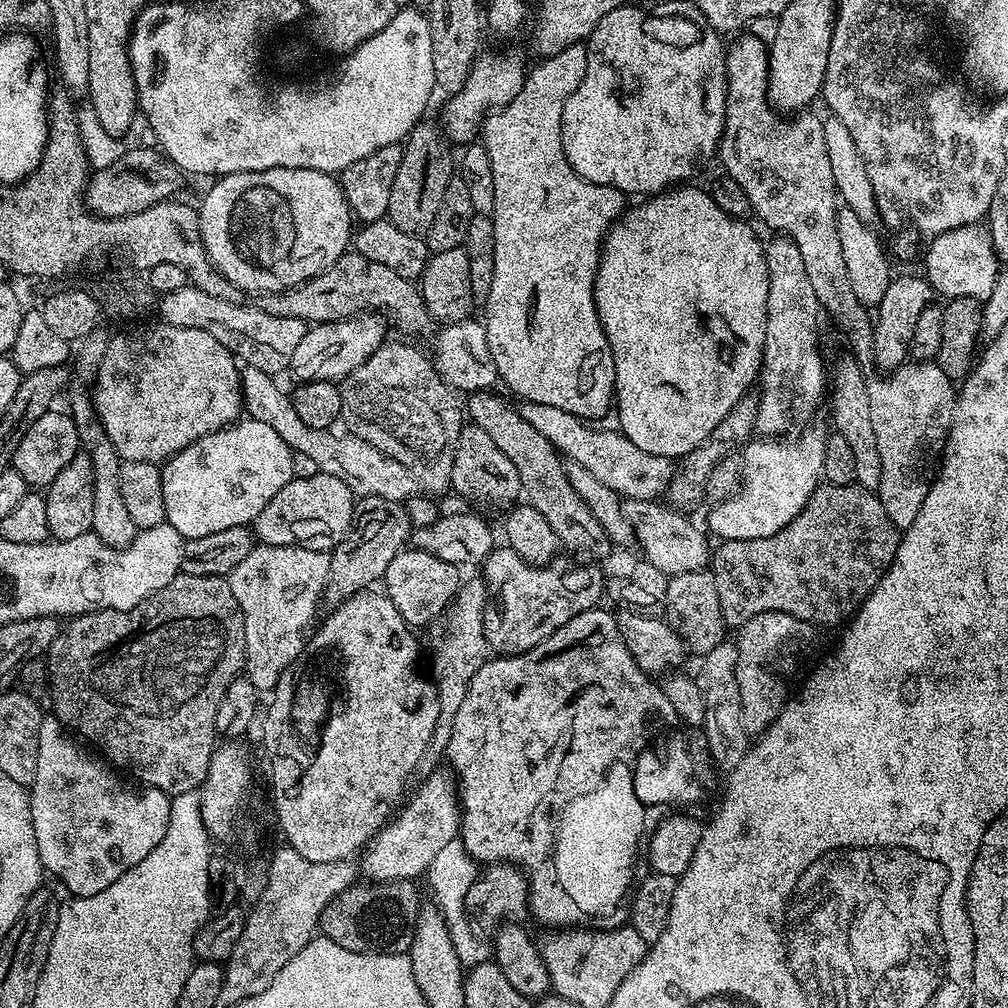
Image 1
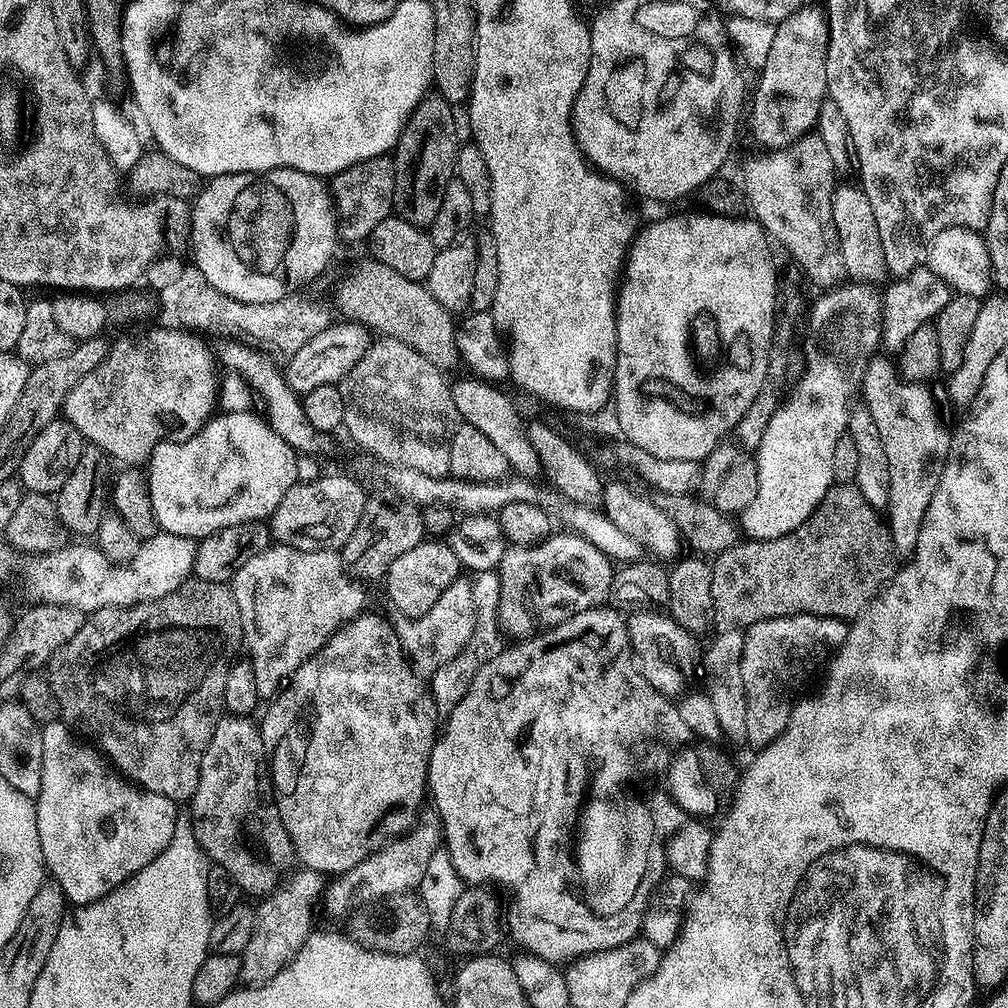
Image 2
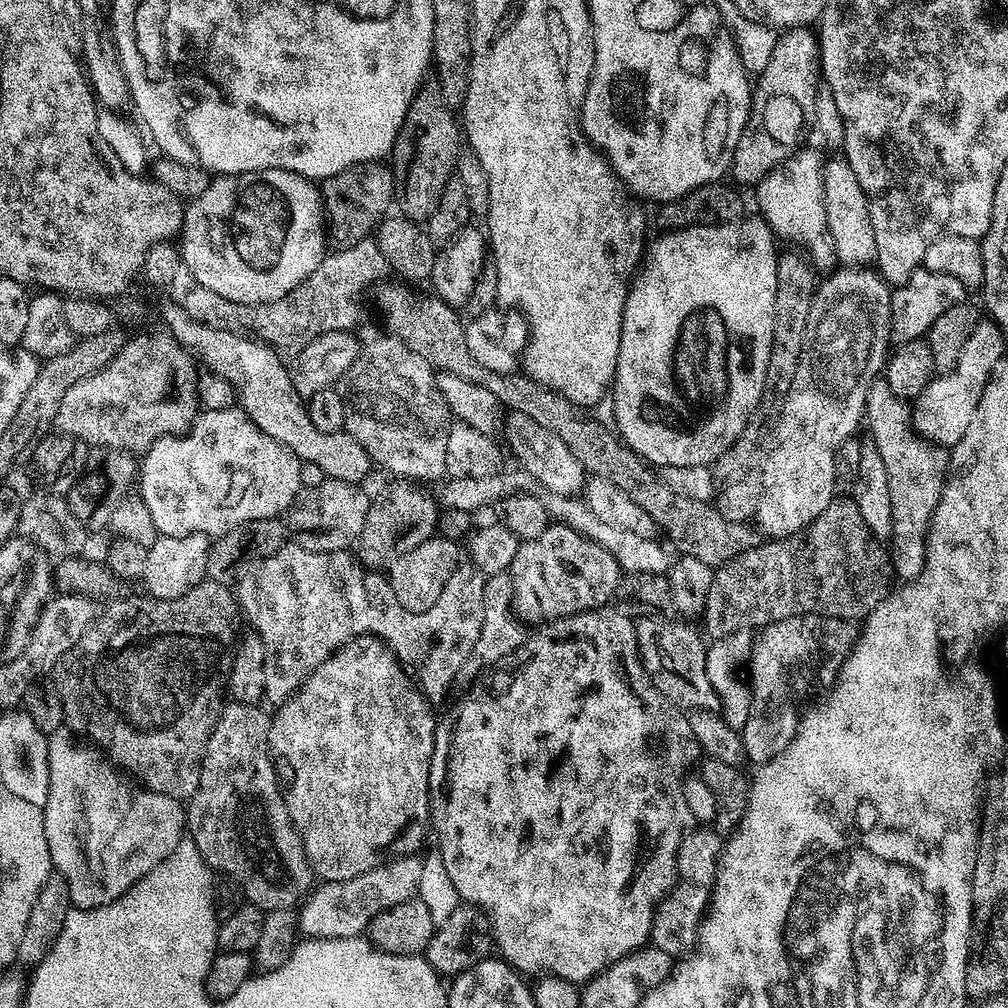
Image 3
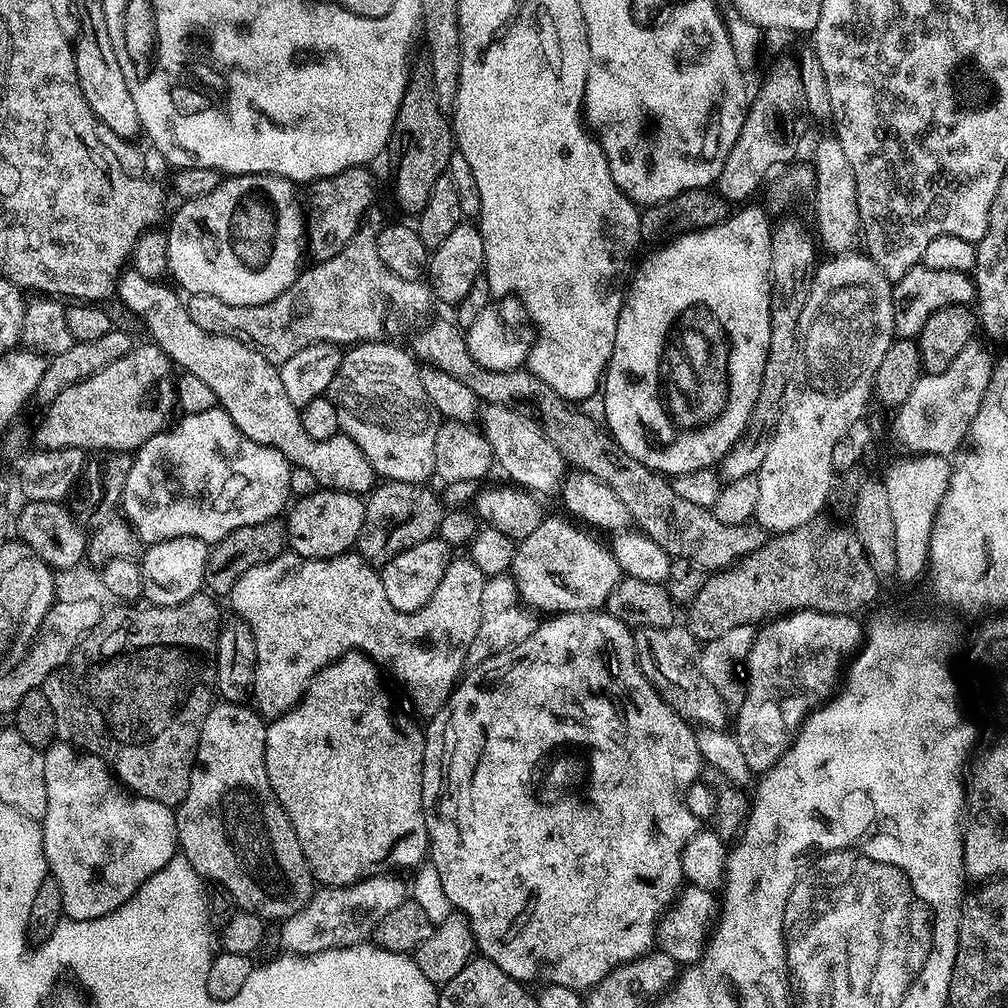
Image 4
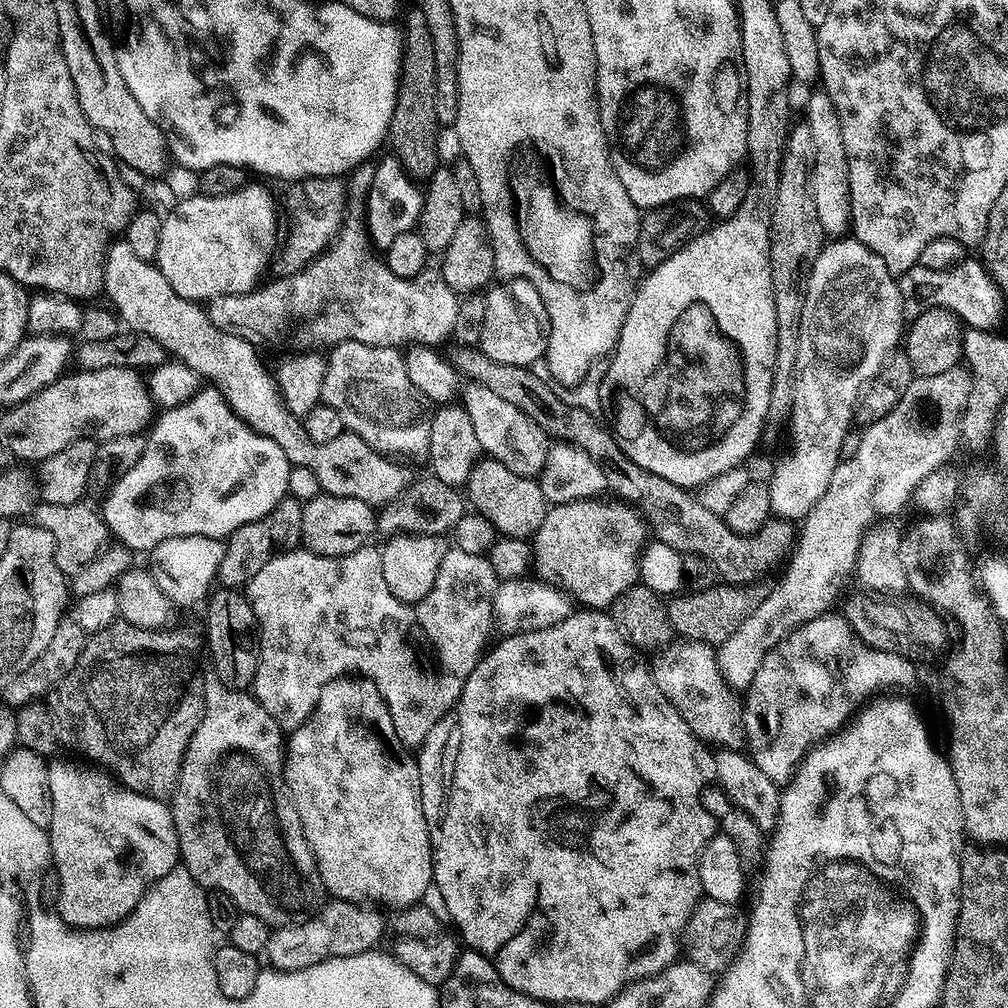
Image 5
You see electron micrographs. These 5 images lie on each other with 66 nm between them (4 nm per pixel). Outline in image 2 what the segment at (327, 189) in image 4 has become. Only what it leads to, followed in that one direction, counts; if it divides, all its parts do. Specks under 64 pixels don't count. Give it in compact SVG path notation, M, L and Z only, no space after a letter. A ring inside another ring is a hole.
M385 154L354 162L354 166L331 177L330 191L336 210L339 239L367 241L374 226L378 226L378 222L382 222L387 216L393 215L396 195L395 159Z

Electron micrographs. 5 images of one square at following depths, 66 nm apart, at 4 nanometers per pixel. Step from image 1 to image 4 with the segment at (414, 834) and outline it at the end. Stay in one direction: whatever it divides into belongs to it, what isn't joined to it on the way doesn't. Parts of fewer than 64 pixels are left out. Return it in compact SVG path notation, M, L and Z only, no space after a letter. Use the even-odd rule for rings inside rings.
M399 875L367 876L344 888L317 887L308 905L279 925L283 951L298 956L313 956L315 952L331 948L349 948L365 943L375 933L378 922L382 922L390 910L398 910L398 906L409 899L409 885L404 885L396 876Z

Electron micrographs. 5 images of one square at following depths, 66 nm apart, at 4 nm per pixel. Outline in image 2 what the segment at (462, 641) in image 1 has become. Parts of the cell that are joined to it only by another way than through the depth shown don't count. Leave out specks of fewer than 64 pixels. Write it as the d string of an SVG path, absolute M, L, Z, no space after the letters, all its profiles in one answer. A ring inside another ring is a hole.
M495 571L478 572L471 577L471 582L476 607L476 625L472 637L466 647L450 663L442 666L430 677L432 697L436 699L439 715L444 718L454 710L454 706L458 706L458 702L462 702L466 690L470 690L470 682L474 682L481 666L499 652L504 651L506 647L506 640L502 635L500 621L496 614L496 607L500 604L499 575Z

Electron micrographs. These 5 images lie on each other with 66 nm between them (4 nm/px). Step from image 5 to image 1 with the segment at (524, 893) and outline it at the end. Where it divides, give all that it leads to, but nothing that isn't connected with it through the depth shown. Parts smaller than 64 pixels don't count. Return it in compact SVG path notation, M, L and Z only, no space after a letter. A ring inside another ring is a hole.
M603 607L591 608L589 612L578 614L566 622L566 626L559 628L550 638L538 642L530 650L526 650L517 656L497 655L495 658L485 660L483 666L474 674L470 682L470 690L466 690L466 698L462 698L462 706L458 706L458 714L454 714L452 723L452 733L446 753L446 764L451 769L458 781L458 795L460 798L460 835L464 841L465 849L472 856L472 859L481 865L510 863L521 869L528 877L528 894L530 897L530 908L542 923L548 924L553 929L570 928L573 926L591 926L596 930L607 930L609 928L619 928L629 919L630 904L628 900L623 900L618 906L618 902L612 904L610 912L604 914L594 914L586 912L584 908L578 906L578 902L566 892L568 888L564 886L566 880L574 882L578 886L580 878L560 878L558 874L558 850L560 846L566 846L562 842L566 840L578 840L578 832L582 828L582 822L586 820L586 814L590 808L576 808L576 804L568 804L572 796L580 796L580 792L588 792L588 788L596 788L596 780L600 780L600 772L604 772L604 764L612 764L616 756L628 756L628 752L635 752L640 755L645 750L648 740L648 719L661 708L668 708L668 703L664 697L664 689L659 683L656 684L649 673L643 672L634 662L630 650L626 650L626 642L622 642L622 634L618 634L616 617L610 611L603 612Z

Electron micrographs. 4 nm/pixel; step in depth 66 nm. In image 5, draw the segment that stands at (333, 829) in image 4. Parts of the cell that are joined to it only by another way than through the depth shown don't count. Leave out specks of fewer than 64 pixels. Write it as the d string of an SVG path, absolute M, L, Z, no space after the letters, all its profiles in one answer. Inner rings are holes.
M356 674L340 676L336 680L331 680L322 690L310 718L306 718L306 722L302 722L302 726L298 726L287 737L284 753L284 785L288 788L292 805L298 810L298 818L302 822L302 834L306 834L306 842L314 854L318 874L322 878L325 893L329 897L353 902L377 902L385 909L399 910L411 908L412 905L421 903L427 888L434 883L432 879L432 843L428 837L426 818L422 814L420 765L417 757L413 753L411 756L408 752L411 751L396 733L392 715L378 690L378 686L374 681L365 680Z

